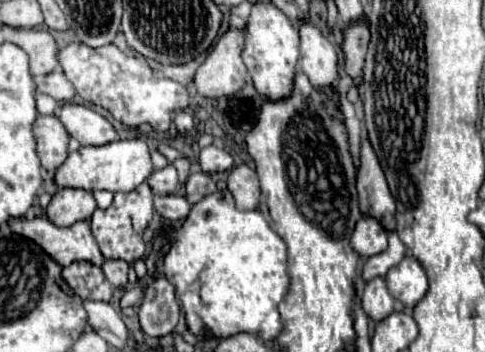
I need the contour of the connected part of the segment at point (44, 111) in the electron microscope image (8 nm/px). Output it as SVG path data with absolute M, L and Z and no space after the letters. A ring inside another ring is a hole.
M35 93L35 99L37 99L37 111L41 115L55 115L57 113L57 107L59 103L55 99L51 99L49 95L43 95L43 93Z

